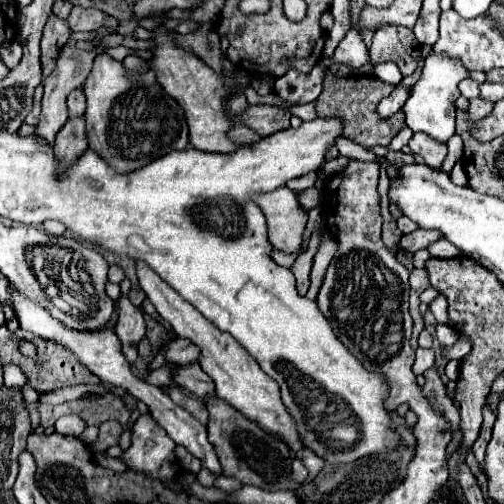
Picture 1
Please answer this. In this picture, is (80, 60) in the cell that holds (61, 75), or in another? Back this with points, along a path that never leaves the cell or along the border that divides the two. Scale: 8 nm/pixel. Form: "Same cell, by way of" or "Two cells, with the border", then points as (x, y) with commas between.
Same cell, by way of (70, 67)

